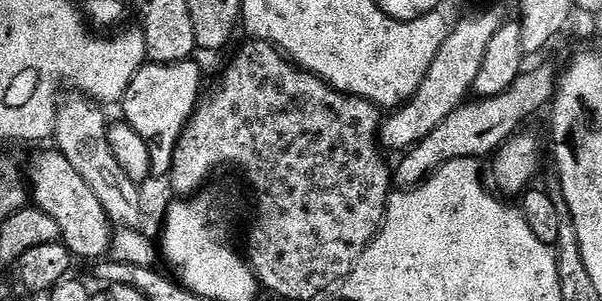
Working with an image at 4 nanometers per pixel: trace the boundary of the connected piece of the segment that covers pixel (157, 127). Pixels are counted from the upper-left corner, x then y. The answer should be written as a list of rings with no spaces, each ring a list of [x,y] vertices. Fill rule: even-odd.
[[[187,59],[181,63],[148,61],[138,69],[138,73],[134,73],[134,81],[130,81],[122,100],[122,108],[124,107],[122,119],[123,122],[130,125],[130,129],[134,129],[134,133],[138,133],[138,137],[142,137],[142,141],[146,141],[146,149],[150,149],[150,169],[152,170],[153,180],[163,180],[170,173],[174,149],[182,137],[185,125],[191,121],[201,99],[200,67],[192,59]]]

